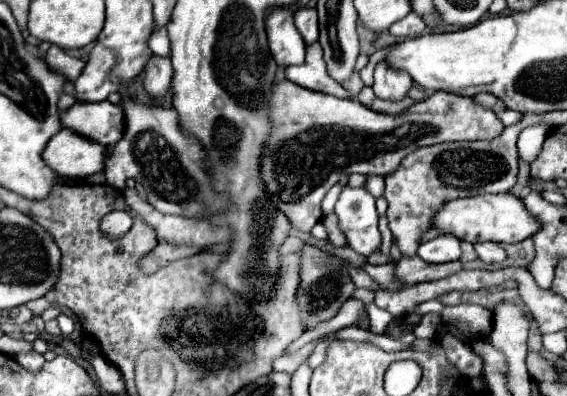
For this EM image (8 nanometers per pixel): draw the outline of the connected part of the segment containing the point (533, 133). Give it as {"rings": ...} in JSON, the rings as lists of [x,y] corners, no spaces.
{"rings":[[[540,123],[540,125],[528,127],[528,129],[524,129],[524,131],[520,133],[520,137],[518,137],[518,151],[520,151],[520,157],[522,157],[524,161],[530,163],[530,161],[534,161],[534,159],[538,157],[540,147],[542,147],[548,131],[550,131],[548,123],[546,123],[546,125]]]}

